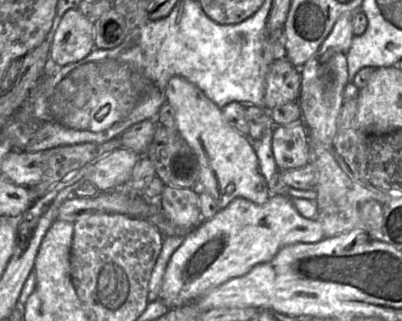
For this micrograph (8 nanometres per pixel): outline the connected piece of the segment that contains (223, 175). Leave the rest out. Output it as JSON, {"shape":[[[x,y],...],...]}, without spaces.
{"shape":[[[181,76],[169,79],[166,100],[173,108],[178,133],[198,158],[198,189],[205,190],[212,196],[218,210],[227,207],[235,198],[264,204],[269,199],[270,192],[259,170],[258,159],[249,137],[228,125],[221,109],[201,89]]]}

